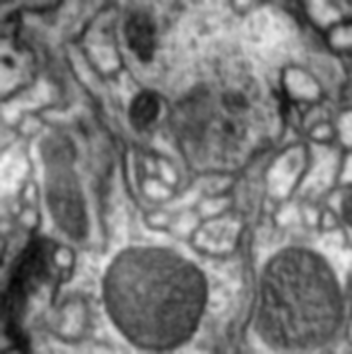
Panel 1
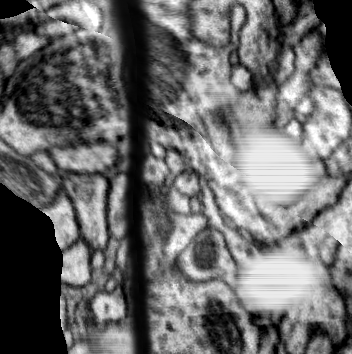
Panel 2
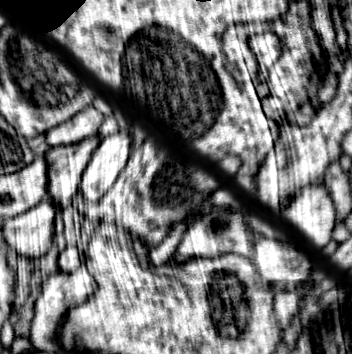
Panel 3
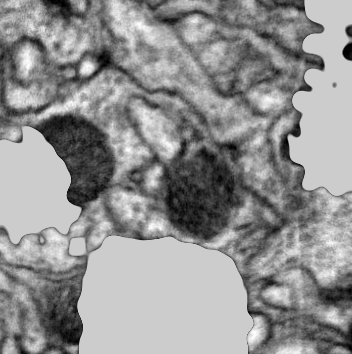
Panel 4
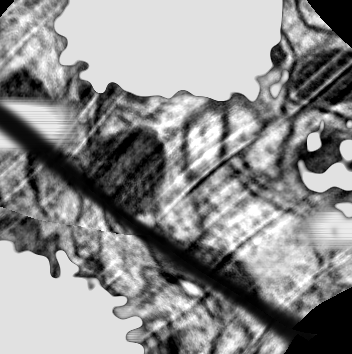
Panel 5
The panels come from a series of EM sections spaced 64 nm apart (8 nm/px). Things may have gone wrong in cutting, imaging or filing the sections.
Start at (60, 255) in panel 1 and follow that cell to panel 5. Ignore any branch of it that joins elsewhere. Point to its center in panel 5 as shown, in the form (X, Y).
(193, 287)

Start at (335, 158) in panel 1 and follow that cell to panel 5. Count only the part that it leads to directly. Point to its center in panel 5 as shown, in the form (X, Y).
(244, 127)

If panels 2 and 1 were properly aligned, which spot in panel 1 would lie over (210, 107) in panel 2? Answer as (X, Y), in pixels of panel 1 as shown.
(95, 239)

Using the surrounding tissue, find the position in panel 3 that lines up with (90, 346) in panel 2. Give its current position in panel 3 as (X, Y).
(37, 332)

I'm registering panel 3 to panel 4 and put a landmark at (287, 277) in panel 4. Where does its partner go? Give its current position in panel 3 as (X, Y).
(89, 277)

